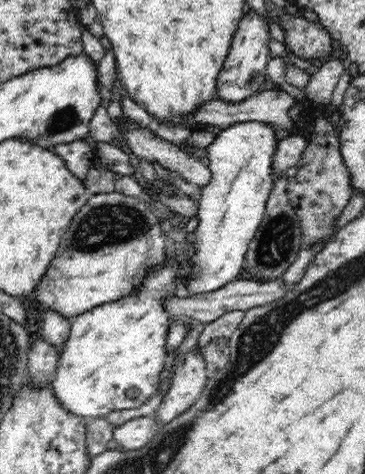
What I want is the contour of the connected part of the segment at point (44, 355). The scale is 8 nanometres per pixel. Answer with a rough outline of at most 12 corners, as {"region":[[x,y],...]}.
{"region":[[36,340],[29,347],[28,377],[40,388],[57,368],[58,349]]}

